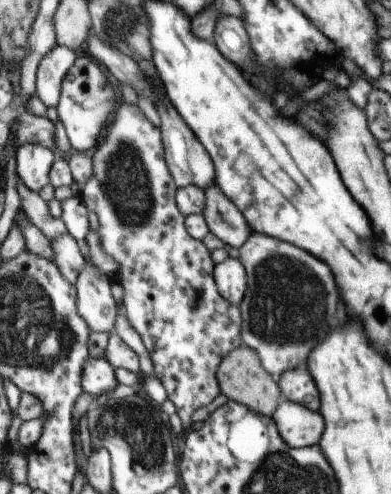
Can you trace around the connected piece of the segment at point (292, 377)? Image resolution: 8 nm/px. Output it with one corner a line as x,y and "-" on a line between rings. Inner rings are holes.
305,364
281,375
281,392
285,394
286,400
319,410
319,392
313,384
313,378
305,370

